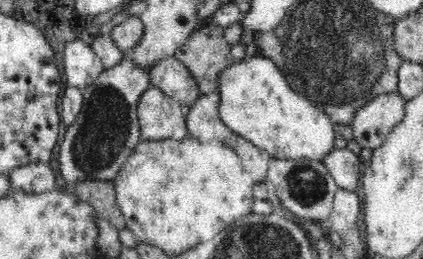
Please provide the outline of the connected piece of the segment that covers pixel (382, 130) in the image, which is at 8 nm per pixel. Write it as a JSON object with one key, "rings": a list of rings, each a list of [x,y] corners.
{"rings":[[[395,92],[375,97],[375,101],[357,108],[350,121],[354,140],[361,148],[377,149],[392,127],[402,120],[405,105],[407,102]]]}

